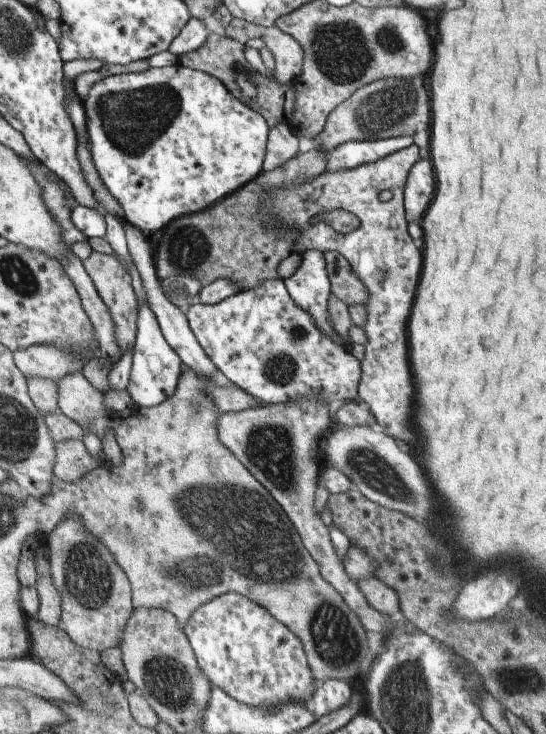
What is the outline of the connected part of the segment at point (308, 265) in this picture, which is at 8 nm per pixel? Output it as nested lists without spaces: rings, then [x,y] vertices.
[[[306,250],[301,258],[302,264],[298,270],[290,278],[283,279],[284,286],[292,300],[298,304],[298,308],[306,310],[310,318],[314,318],[318,330],[322,330],[322,334],[343,346],[342,336],[334,332],[328,318],[328,298],[332,287],[326,270],[325,253],[320,250]]]

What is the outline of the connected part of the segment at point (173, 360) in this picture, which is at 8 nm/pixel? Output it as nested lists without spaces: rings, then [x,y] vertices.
[[[146,295],[142,296],[140,312],[138,312],[132,367],[127,385],[130,398],[134,402],[133,406],[152,408],[152,406],[158,406],[160,402],[174,396],[182,376],[181,365],[180,356],[170,348],[170,344],[166,342],[166,338],[164,338],[162,330],[160,330],[156,314],[152,312],[152,308],[148,304],[148,298],[146,298]]]

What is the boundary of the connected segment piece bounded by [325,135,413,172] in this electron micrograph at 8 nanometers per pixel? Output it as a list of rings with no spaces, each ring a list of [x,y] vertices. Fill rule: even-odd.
[[[397,136],[387,139],[370,139],[360,142],[346,142],[327,154],[326,169],[354,170],[356,166],[376,162],[388,154],[398,152],[413,143],[411,136]]]

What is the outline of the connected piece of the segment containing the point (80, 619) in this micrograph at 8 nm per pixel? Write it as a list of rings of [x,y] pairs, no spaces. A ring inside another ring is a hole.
[[[68,514],[48,535],[49,563],[53,583],[61,596],[60,625],[76,646],[104,653],[121,643],[123,629],[133,612],[132,588],[124,570],[115,564],[112,552],[94,536],[90,536],[78,514]]]

